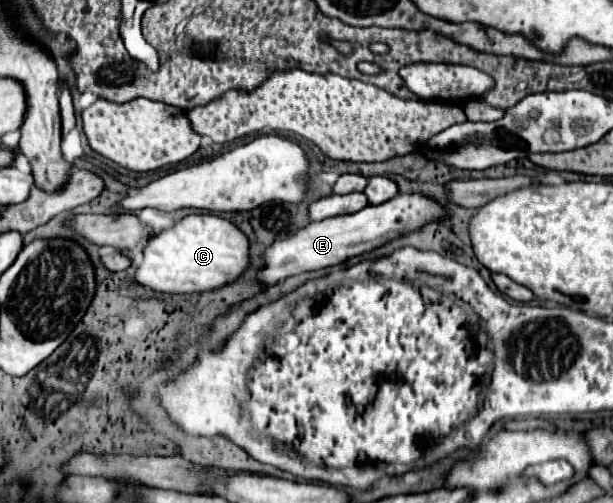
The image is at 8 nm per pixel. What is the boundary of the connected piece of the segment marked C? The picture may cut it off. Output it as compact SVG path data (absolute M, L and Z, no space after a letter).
M187 214L175 226L155 232L143 244L143 260L135 270L135 280L157 292L199 292L213 290L235 280L249 258L249 242L243 232L215 214Z

